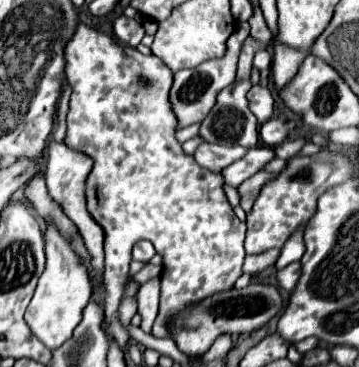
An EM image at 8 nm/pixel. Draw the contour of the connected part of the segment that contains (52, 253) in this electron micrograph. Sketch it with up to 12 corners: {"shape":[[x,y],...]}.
{"shape":[[46,223],[46,269],[26,309],[54,351],[72,337],[92,281],[72,241]]}

